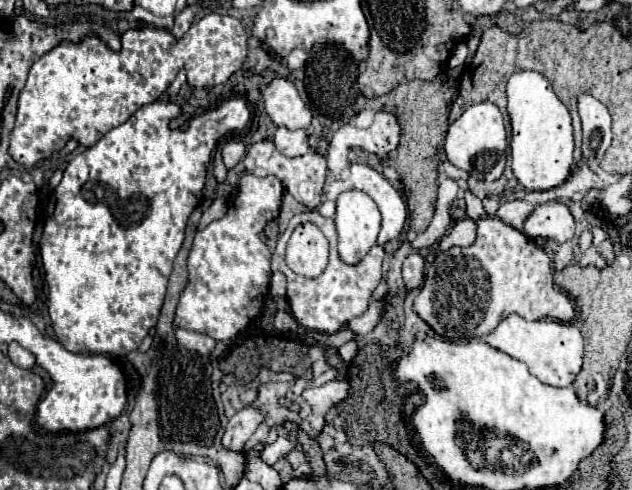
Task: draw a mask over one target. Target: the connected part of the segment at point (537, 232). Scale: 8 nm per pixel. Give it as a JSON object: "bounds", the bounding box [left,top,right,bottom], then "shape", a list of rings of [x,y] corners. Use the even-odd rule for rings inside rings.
{"bounds":[524,202,574,242],"shape":[[[548,202],[534,208],[524,224],[524,234],[530,238],[550,238],[554,242],[566,242],[574,238],[574,218],[566,204]]]}

